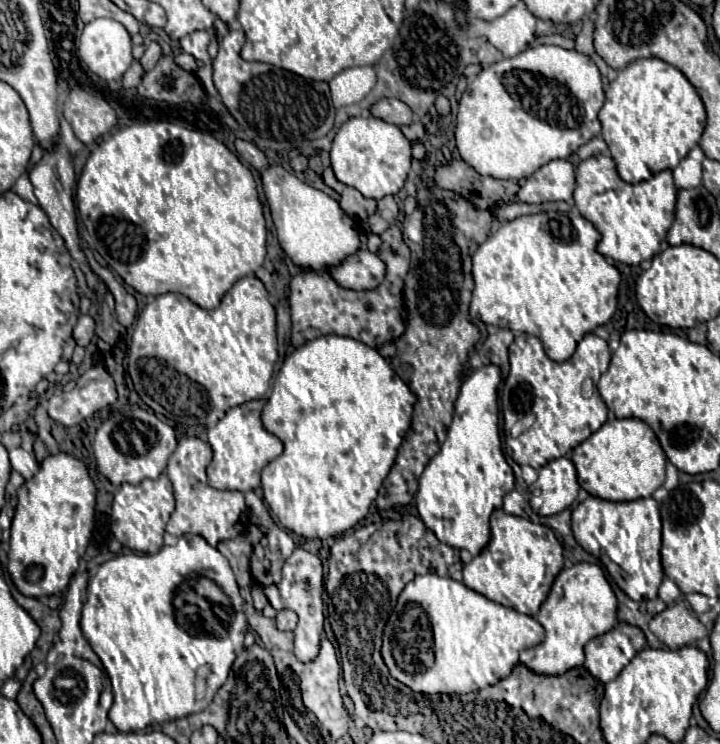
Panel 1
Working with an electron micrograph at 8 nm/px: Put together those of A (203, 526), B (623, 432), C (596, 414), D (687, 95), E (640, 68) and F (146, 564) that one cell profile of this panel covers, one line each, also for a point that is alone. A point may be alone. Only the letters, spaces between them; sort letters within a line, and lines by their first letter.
A
B
C
D E
F

